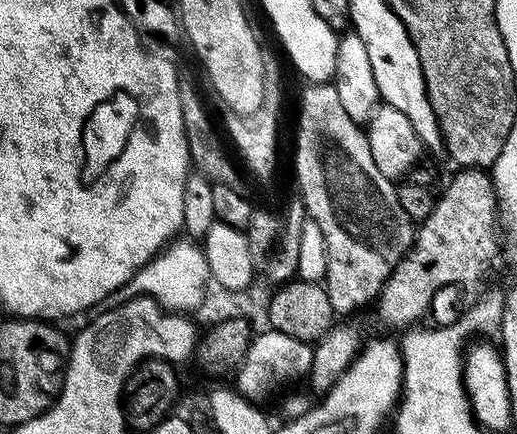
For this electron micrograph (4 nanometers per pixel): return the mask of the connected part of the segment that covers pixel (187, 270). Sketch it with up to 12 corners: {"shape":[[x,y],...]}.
{"shape":[[170,242],[96,314],[138,297],[173,313],[199,306],[209,279],[204,250]]}

